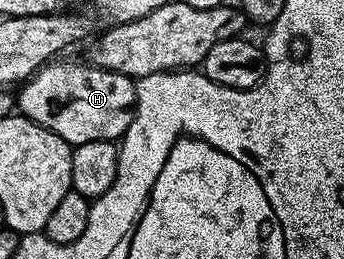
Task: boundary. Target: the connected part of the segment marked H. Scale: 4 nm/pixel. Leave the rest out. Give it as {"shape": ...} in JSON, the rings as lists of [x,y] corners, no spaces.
{"shape":[[[53,60],[19,86],[19,112],[34,123],[54,131],[54,135],[58,135],[65,143],[73,147],[95,141],[119,142],[136,114],[136,81],[121,73],[100,69],[91,63],[79,65],[76,61],[64,60]]]}

